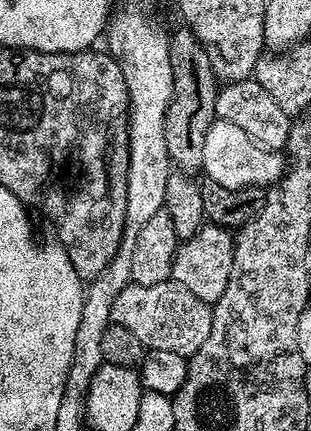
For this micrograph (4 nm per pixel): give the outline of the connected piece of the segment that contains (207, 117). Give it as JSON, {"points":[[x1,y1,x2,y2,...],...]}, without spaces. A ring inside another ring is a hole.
{"points":[[180,26,177,32,172,32,168,45,174,86,164,123,166,150,168,159,179,171,196,174,204,166,202,154,206,147,206,130,210,130,210,126,216,121,218,81,202,42,198,42,196,35,187,26]]}

